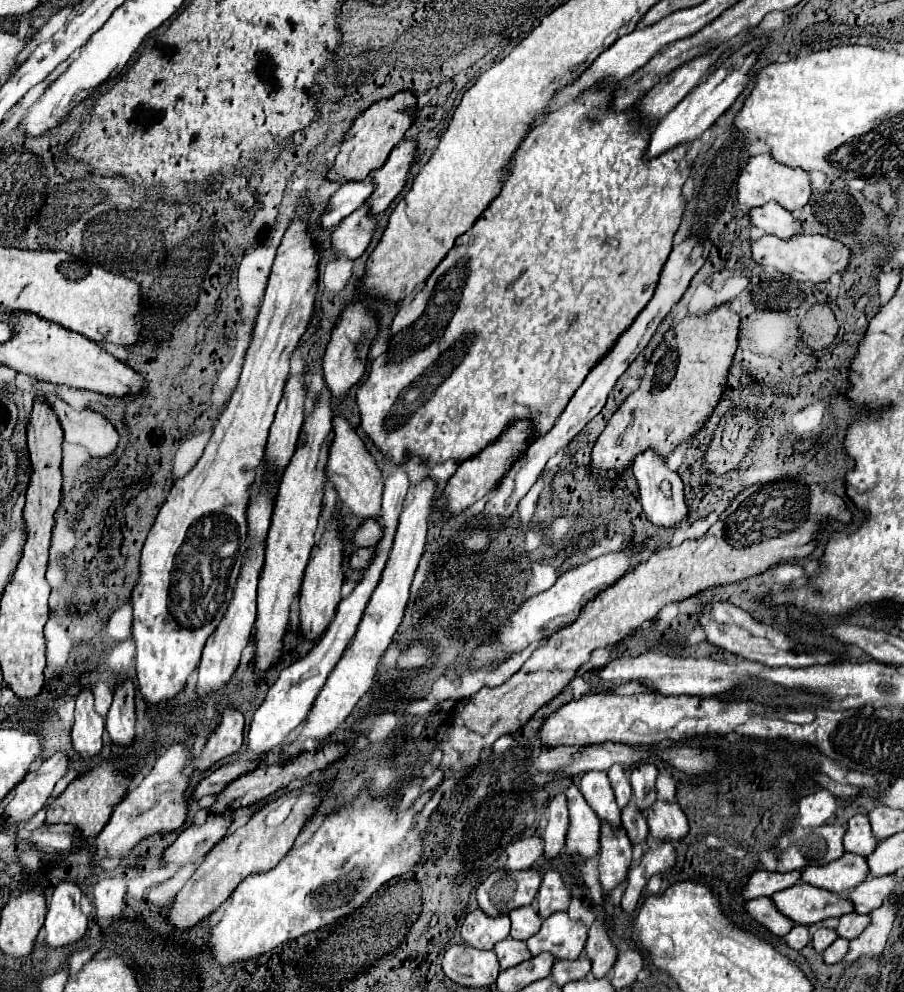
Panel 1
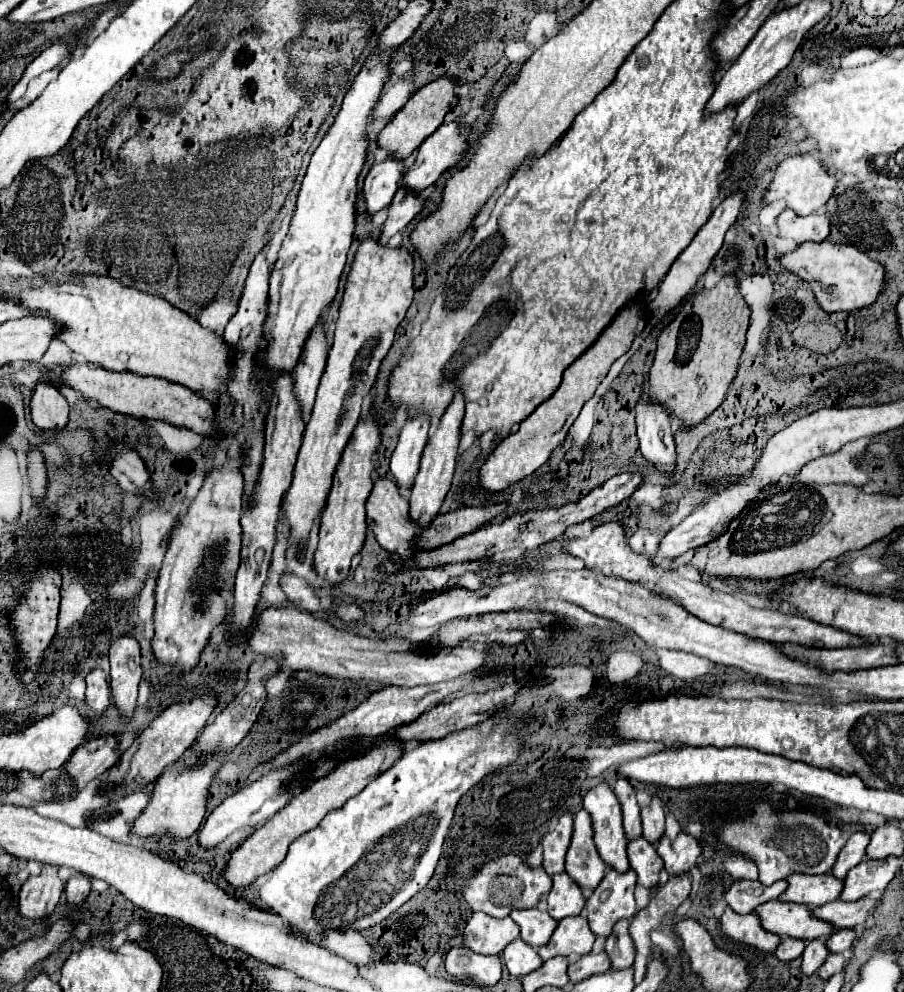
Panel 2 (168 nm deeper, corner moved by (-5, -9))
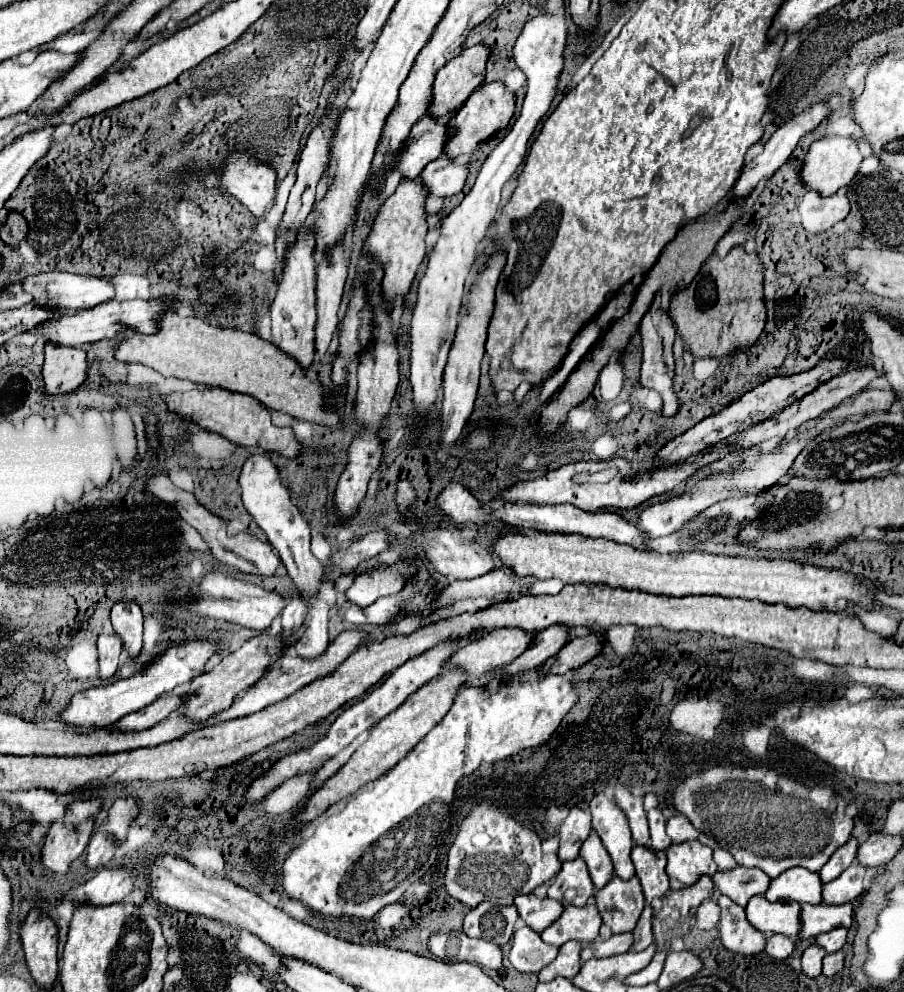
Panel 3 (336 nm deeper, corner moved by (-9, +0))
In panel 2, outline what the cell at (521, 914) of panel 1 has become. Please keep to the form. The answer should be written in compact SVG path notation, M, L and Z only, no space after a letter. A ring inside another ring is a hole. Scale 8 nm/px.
M538 908L512 910L510 918L520 926L520 938L532 948L544 946L558 924L548 912L540 912Z

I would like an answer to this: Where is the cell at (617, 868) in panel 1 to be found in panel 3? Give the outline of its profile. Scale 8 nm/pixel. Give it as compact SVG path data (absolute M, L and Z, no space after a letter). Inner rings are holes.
M612 877L612 881L596 891L594 897L602 921L612 929L612 933L632 931L632 927L636 927L636 921L644 909L644 895L636 877L630 881Z

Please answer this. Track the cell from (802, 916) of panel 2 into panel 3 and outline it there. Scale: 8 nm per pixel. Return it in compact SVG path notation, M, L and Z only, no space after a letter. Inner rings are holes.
M756 895L746 905L746 919L764 935L780 933L796 941L800 931L800 905L794 901L770 903L764 895Z

